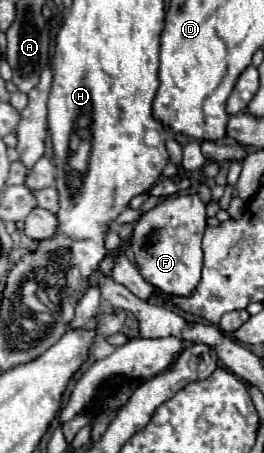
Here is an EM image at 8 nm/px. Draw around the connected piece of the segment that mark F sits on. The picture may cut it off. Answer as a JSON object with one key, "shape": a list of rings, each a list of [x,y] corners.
{"shape":[[[180,196],[176,200],[166,200],[158,204],[156,208],[148,210],[136,224],[134,236],[132,236],[132,248],[130,248],[130,260],[138,266],[140,274],[154,284],[158,290],[170,294],[170,296],[192,296],[192,292],[198,286],[200,272],[202,272],[202,234],[206,230],[206,204],[200,200],[200,196]]]}

